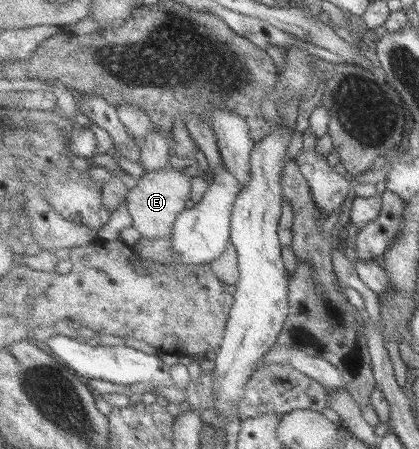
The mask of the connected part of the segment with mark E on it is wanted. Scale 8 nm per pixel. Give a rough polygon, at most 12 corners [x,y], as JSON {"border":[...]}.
{"border":[[147,172],[127,194],[132,227],[173,236],[190,205],[192,178]]}

